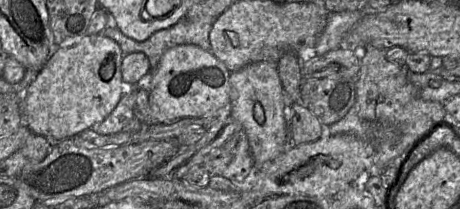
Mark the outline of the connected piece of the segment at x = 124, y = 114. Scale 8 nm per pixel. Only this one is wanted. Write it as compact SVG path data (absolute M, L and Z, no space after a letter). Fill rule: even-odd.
M126 85L121 99L112 113L93 130L100 135L110 135L123 131L134 118L134 103L137 94L136 85Z

